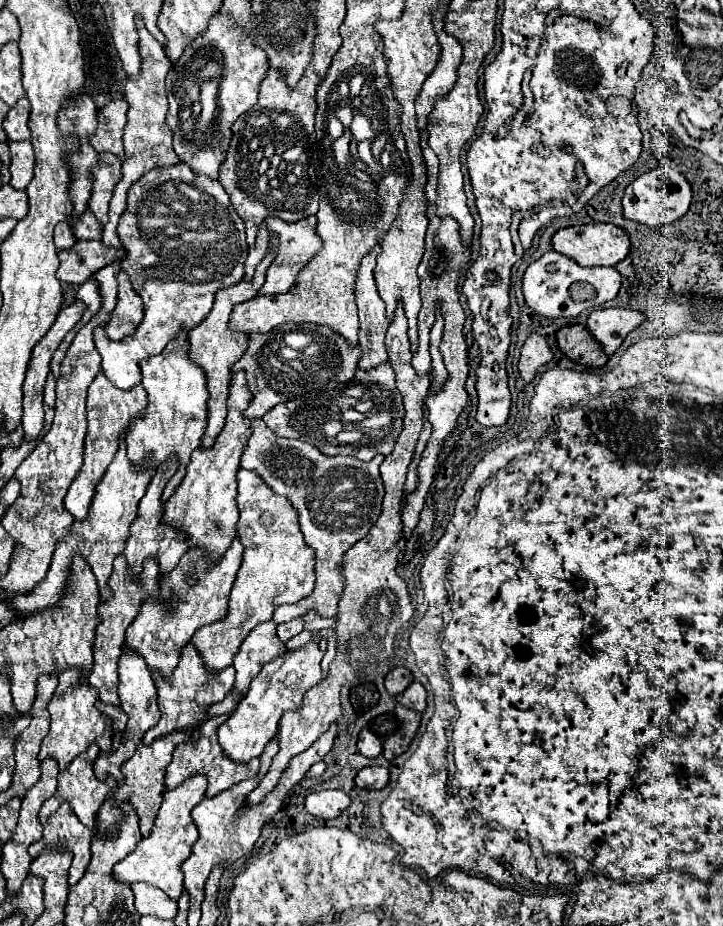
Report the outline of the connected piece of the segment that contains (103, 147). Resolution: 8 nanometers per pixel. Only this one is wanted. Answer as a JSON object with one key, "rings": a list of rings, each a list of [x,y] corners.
{"rings":[[[124,99],[112,101],[104,105],[98,113],[98,129],[90,137],[92,147],[96,151],[108,151],[124,159],[124,147],[122,147],[122,131],[126,127],[126,113],[128,113],[128,103]]]}

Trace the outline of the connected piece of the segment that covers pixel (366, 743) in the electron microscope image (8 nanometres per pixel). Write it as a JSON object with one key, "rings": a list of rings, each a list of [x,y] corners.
{"rings":[[[362,729],[358,737],[358,751],[368,759],[376,759],[382,755],[382,741],[370,729]]]}

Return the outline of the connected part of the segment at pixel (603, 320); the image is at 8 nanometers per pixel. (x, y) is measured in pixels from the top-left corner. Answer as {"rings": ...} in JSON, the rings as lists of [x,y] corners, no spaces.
{"rings":[[[594,309],[588,315],[586,327],[592,331],[594,339],[602,345],[604,353],[610,357],[626,339],[626,335],[644,321],[644,315],[628,309]]]}

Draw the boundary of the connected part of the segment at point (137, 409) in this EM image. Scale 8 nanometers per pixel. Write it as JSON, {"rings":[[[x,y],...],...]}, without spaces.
{"rings":[[[98,373],[92,385],[88,387],[88,399],[86,399],[86,413],[88,413],[88,433],[86,433],[86,443],[84,443],[84,465],[74,479],[74,483],[68,489],[68,495],[64,497],[64,507],[74,515],[74,519],[86,519],[92,497],[96,493],[96,483],[104,477],[104,471],[112,463],[118,447],[120,447],[120,435],[128,433],[128,427],[134,419],[142,417],[146,409],[146,391],[142,385],[136,385],[130,391],[116,389],[104,373]]]}

